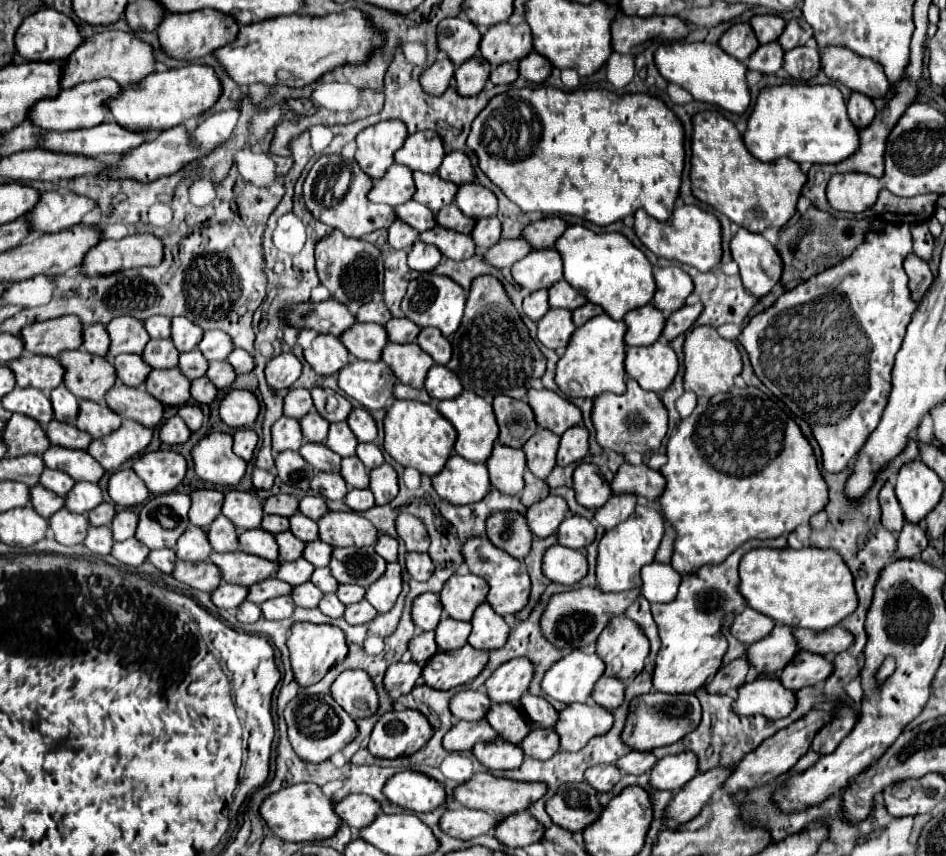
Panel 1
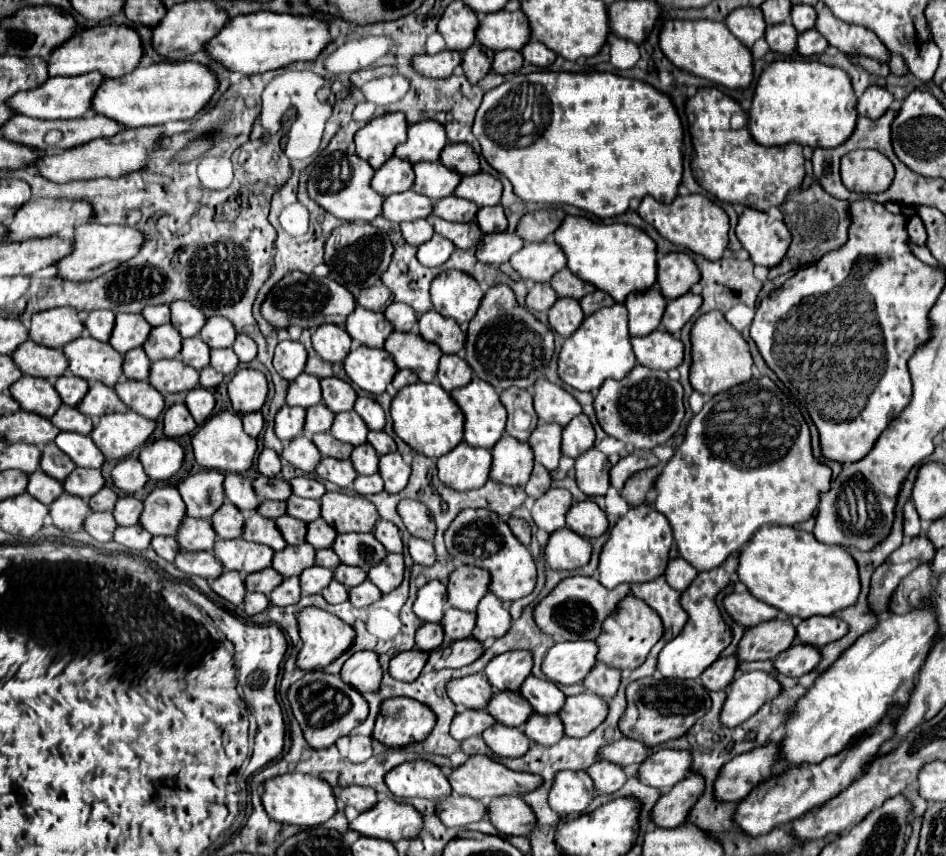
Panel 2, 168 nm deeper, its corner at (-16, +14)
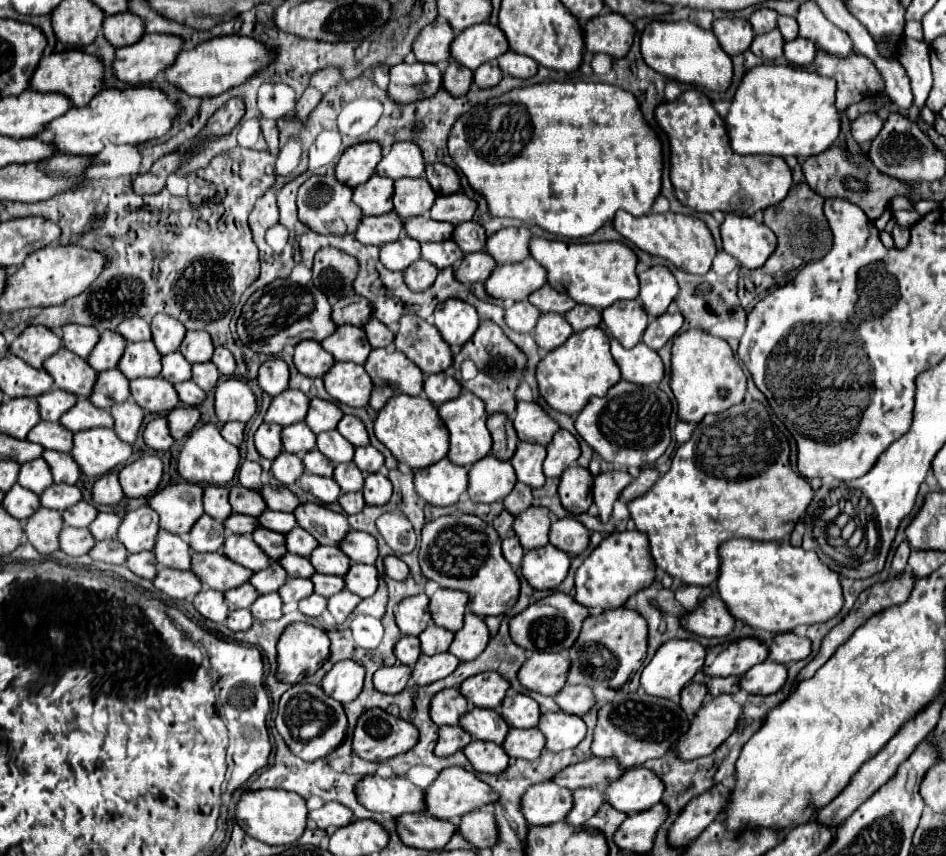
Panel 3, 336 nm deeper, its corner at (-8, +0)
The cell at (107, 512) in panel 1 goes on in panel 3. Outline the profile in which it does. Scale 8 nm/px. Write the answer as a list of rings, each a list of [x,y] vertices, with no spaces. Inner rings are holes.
[[[82,500],[76,506],[64,510],[62,518],[64,518],[64,524],[68,524],[72,528],[88,528],[92,524],[92,520],[96,518],[96,514],[98,514],[98,510],[92,504]]]

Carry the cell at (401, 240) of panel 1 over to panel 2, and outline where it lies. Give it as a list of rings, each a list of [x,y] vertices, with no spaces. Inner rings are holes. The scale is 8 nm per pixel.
[[[420,218],[420,220],[414,220],[414,222],[404,222],[404,224],[400,224],[400,230],[402,230],[402,238],[416,248],[420,244],[428,242],[434,234],[434,228],[426,218]]]

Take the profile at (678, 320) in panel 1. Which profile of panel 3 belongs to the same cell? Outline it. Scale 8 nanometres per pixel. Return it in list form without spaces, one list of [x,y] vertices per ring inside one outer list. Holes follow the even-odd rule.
[[[666,312],[648,324],[648,328],[642,336],[642,342],[646,346],[650,346],[652,350],[660,350],[670,338],[674,338],[678,334],[682,324],[684,324],[684,316],[680,312],[676,312],[676,314]]]

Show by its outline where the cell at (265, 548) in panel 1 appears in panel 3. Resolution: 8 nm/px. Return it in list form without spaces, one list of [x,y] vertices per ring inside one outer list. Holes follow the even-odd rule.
[[[238,534],[226,536],[224,554],[230,560],[234,560],[234,562],[238,562],[254,572],[264,570],[270,564],[270,558],[264,554],[264,550],[260,550],[260,546],[256,546],[252,542],[250,536],[238,536]]]

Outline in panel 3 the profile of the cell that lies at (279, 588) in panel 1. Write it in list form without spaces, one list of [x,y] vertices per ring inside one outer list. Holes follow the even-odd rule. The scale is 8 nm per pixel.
[[[246,582],[246,584],[238,586],[238,588],[232,588],[232,590],[228,590],[228,592],[224,594],[226,604],[228,604],[230,608],[234,608],[234,610],[250,608],[252,602],[254,602],[258,596],[260,596],[260,592],[258,592],[250,582]]]

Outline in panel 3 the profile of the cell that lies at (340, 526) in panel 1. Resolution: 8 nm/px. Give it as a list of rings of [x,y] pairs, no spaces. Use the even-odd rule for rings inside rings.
[[[304,502],[294,510],[294,516],[298,526],[308,530],[322,546],[338,546],[352,530],[348,526],[346,514],[332,512],[316,502]]]

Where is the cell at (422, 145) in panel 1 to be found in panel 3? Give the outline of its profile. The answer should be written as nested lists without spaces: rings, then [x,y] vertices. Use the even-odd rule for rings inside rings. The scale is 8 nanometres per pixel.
[[[396,142],[388,156],[376,166],[376,174],[388,176],[392,180],[400,178],[420,178],[424,174],[426,162],[420,154],[420,146],[414,142]]]

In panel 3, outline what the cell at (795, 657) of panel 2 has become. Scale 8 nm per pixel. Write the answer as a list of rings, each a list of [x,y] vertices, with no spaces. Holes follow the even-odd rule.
[[[760,662],[740,678],[740,686],[750,694],[766,696],[778,692],[786,684],[786,678],[788,678],[786,666],[780,666],[778,662]]]

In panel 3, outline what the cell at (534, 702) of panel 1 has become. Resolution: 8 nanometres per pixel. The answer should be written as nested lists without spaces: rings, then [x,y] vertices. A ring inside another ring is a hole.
[[[514,694],[512,698],[506,696],[502,702],[500,714],[512,728],[534,728],[540,722],[540,706],[528,694]]]

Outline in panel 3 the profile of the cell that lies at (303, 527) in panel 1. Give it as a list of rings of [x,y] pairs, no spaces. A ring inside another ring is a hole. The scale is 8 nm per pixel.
[[[266,510],[266,512],[258,518],[258,522],[260,522],[260,526],[262,526],[262,528],[274,530],[274,532],[282,532],[282,534],[288,534],[288,530],[296,528],[294,514],[288,514],[288,512],[274,512],[274,510]]]

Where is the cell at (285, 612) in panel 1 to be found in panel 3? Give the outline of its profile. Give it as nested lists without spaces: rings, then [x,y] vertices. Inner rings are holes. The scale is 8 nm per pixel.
[[[278,592],[262,594],[250,608],[256,620],[276,620],[282,616],[282,598]]]

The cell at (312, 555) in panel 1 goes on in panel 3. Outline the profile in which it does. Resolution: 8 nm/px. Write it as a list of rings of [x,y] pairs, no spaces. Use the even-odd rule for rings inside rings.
[[[296,526],[294,530],[290,530],[286,534],[286,548],[288,552],[292,554],[298,554],[298,556],[308,556],[312,554],[312,550],[318,546],[318,542],[312,538],[310,532],[302,530],[300,526]]]

